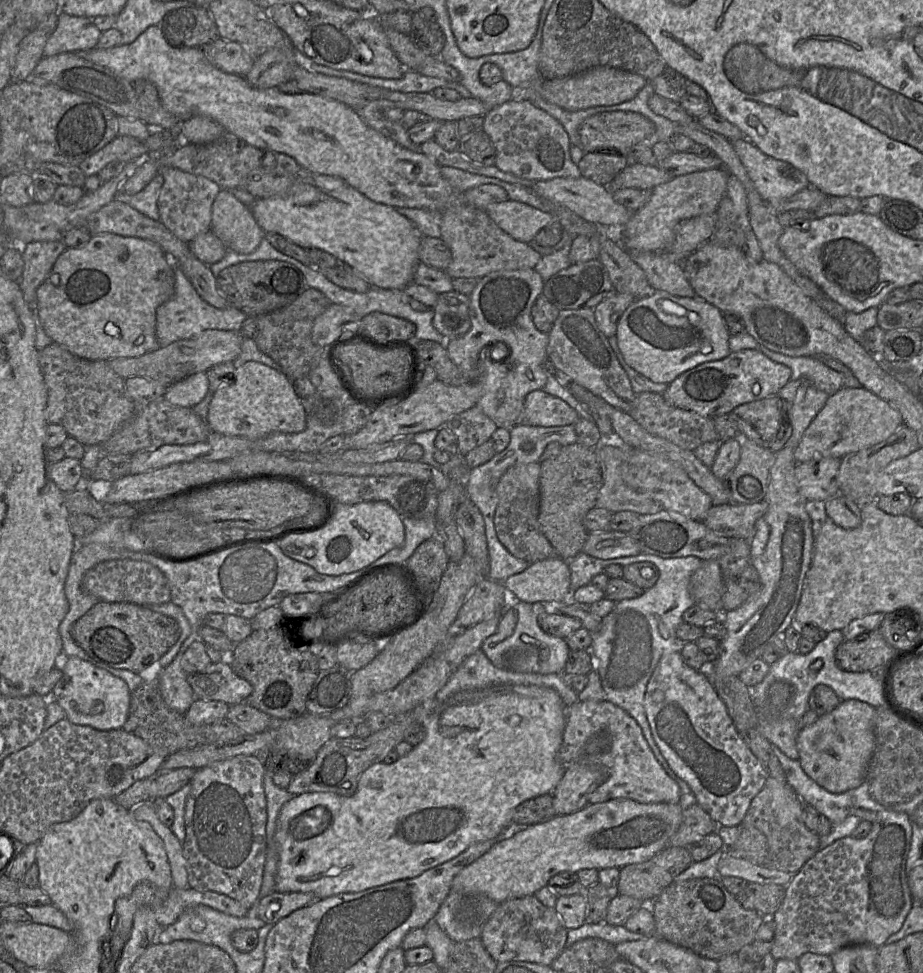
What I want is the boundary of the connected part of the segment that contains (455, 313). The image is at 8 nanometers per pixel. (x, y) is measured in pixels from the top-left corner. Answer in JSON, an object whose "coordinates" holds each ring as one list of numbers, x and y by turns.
{"coordinates":[[456,291,438,294,433,326,447,340,464,335,471,327,469,295]]}

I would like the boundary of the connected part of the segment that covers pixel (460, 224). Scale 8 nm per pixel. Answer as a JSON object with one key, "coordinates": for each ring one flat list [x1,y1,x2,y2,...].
{"coordinates":[[483,184,467,189,464,193,456,193,449,203,440,212,441,239,448,245,452,260,445,272,452,278,482,278,492,272,501,270,534,269,542,256,530,245,512,238,508,233,500,229,486,213,485,208,490,203,508,200,507,192,494,184]]}

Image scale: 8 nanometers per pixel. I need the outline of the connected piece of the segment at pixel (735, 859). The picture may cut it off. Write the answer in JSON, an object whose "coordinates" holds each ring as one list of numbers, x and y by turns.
{"coordinates":[[724,855,718,864,719,877,739,877,748,883,787,886,794,874,758,866,740,856]]}

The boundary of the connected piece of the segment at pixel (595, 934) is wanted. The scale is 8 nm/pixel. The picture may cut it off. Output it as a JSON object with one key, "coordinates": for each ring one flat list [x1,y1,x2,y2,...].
{"coordinates":[[585,921,578,928,567,930,566,947,571,946,575,942,585,938,599,938,613,945,616,945,620,942,636,941,636,940,645,939,646,937,651,937,651,936,644,936,642,934,631,932,627,930,623,925,610,925,606,921,603,921,601,923,590,923]]}

